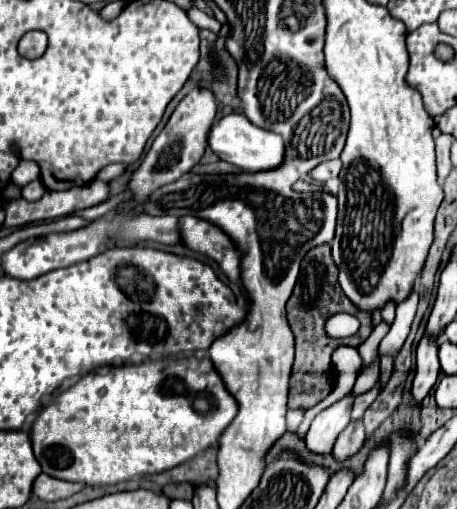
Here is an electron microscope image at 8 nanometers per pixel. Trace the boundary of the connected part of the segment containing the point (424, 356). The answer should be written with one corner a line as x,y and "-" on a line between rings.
423,335
423,339
419,341
417,347
417,373
413,379
413,399
419,403
425,399
425,395
431,391
431,387
435,385
441,367
439,367
439,359
437,359
437,349
441,343
441,335

